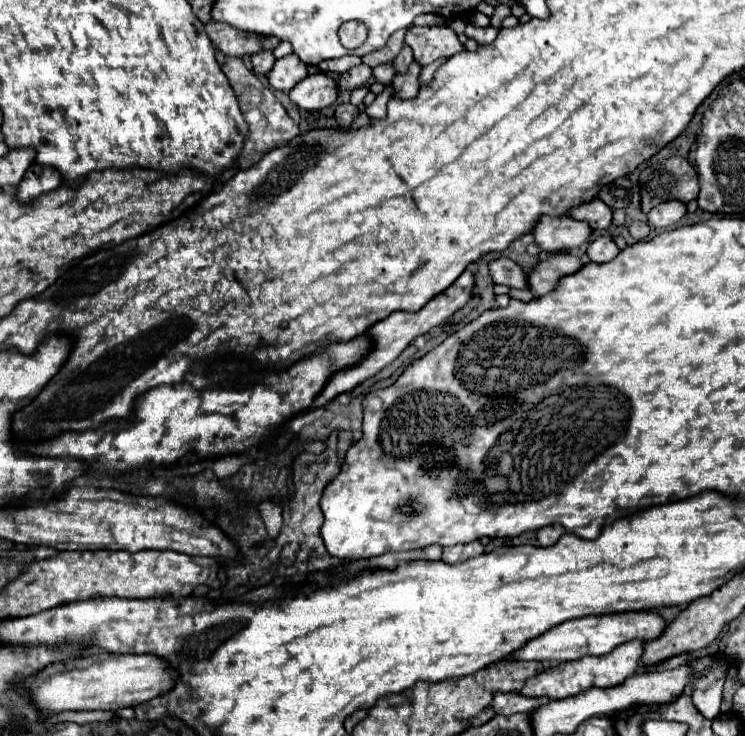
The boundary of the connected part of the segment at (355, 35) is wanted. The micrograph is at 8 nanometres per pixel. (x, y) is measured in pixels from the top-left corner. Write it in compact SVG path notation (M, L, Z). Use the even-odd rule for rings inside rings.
M346 21L340 27L338 35L340 35L340 43L344 47L360 47L368 37L368 29L364 29L362 21Z

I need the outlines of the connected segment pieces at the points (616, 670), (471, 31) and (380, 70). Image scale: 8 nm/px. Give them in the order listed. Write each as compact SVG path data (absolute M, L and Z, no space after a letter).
M634 639L634 641L622 643L620 647L616 647L614 651L610 651L608 655L602 655L602 657L586 655L582 659L576 659L576 661L560 663L560 665L554 665L554 667L542 671L536 677L530 677L520 693L528 695L528 697L566 699L566 697L578 695L578 693L582 693L586 689L592 689L592 687L616 687L622 681L626 681L626 677L630 677L630 675L634 675L638 671L638 663L640 663L642 653L644 653L644 641Z
M468 25L468 27L466 27L466 35L468 35L470 39L474 39L478 45L488 45L492 39L496 39L498 31L496 31L494 27L478 29L478 27L472 27L472 25Z
M386 63L386 65L378 65L378 67L374 67L372 69L372 75L374 75L374 79L378 81L378 83L382 83L382 85L388 85L392 79L394 79L394 69L392 69L392 63Z

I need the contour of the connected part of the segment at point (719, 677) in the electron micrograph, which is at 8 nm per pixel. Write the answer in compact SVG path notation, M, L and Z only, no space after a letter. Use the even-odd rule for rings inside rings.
M722 657L714 659L714 671L706 671L706 675L700 677L694 685L693 703L706 719L716 719L720 713L726 667L728 667L726 659Z

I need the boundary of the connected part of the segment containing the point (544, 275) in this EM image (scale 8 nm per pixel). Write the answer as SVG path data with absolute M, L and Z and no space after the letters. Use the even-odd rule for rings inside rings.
M550 253L548 259L536 263L536 267L532 267L532 271L526 275L528 289L532 291L534 297L542 297L556 287L560 277L576 273L580 267L582 267L582 261L576 255Z

